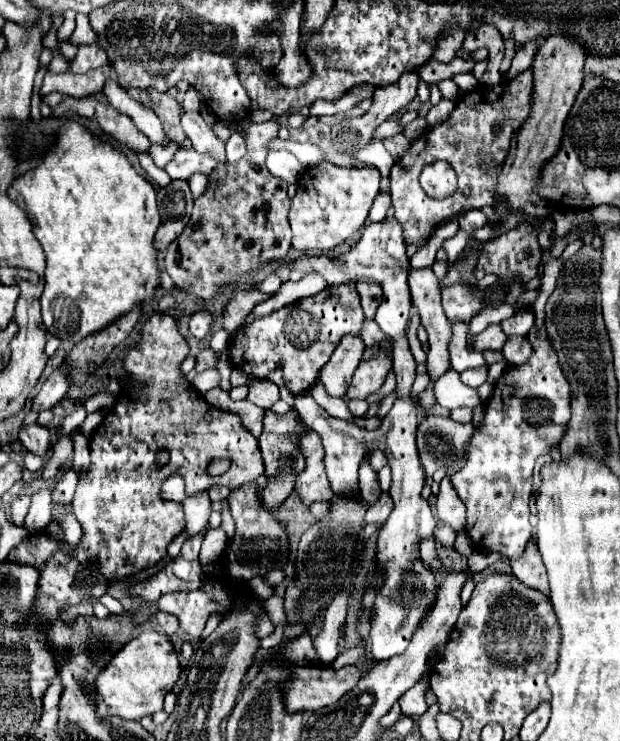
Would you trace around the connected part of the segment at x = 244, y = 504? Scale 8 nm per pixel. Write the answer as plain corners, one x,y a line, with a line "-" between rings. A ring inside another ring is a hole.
242,484
242,486
234,488
228,496
228,502
230,502
230,512
236,520
236,536
228,550
230,576
236,580
248,582
250,578
254,578
258,574
266,574
270,570
284,568
288,562
288,550
290,550
286,524
262,506
256,486

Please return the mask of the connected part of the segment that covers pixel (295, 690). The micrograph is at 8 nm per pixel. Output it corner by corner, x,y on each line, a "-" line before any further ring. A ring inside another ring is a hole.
292,664
292,682
284,686
284,706
288,712
300,712
300,710
320,710
322,706
338,702
350,688
356,686
358,678
362,676
360,668
356,666
344,666
340,670
332,670
330,666
314,664
314,666
294,666

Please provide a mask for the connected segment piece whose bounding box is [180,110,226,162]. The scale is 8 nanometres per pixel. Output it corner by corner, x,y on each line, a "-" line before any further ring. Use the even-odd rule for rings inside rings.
182,110
180,116
180,124
184,134
194,142
194,148
198,152
210,152
214,154
214,158
218,158
220,162
226,162
226,154
224,154
224,142
216,138
216,134
212,132
212,128
204,122
200,112
186,112

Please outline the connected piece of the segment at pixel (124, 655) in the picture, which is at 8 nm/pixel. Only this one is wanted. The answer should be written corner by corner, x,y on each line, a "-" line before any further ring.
144,630
124,644
96,676
96,716
118,716
122,720
140,720
162,710
164,694
172,690
180,678
180,662
166,634

